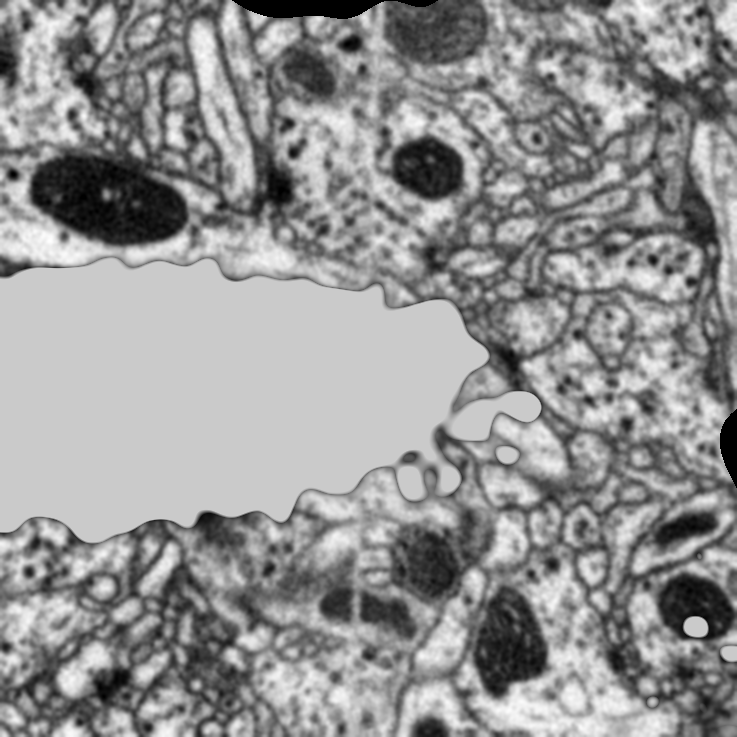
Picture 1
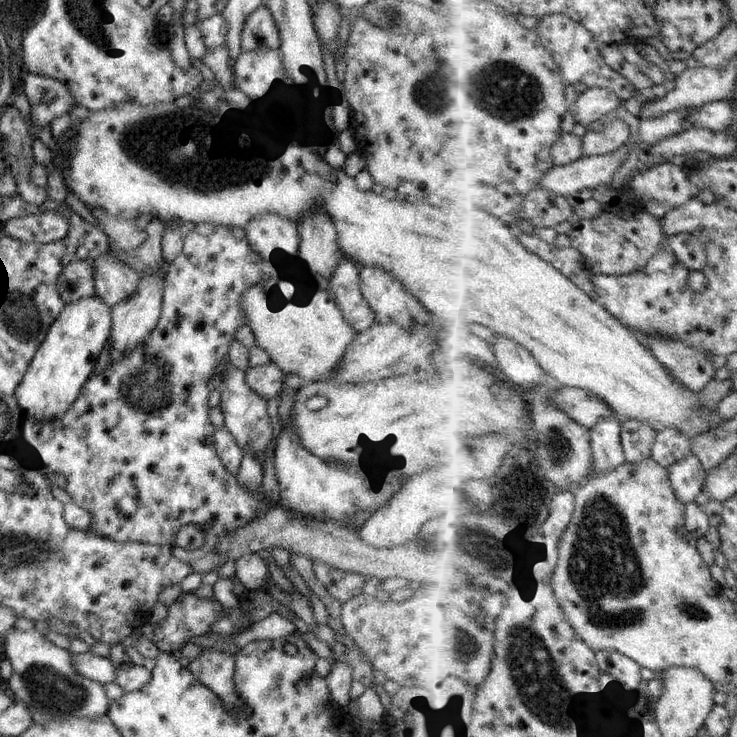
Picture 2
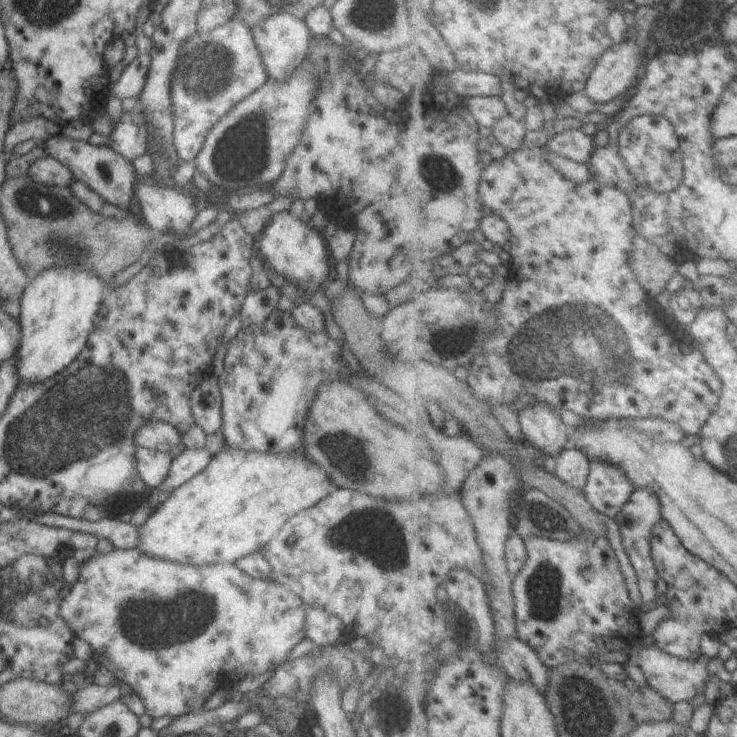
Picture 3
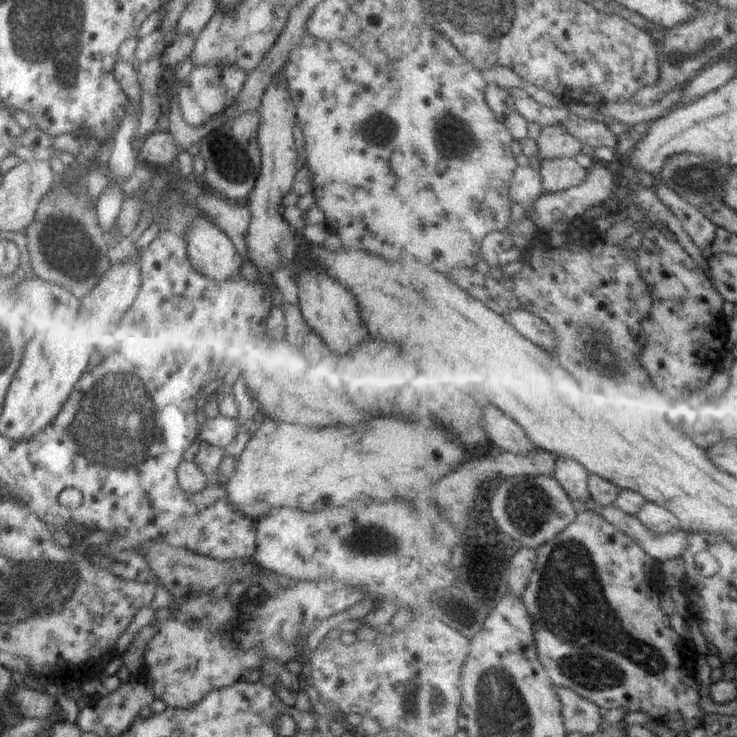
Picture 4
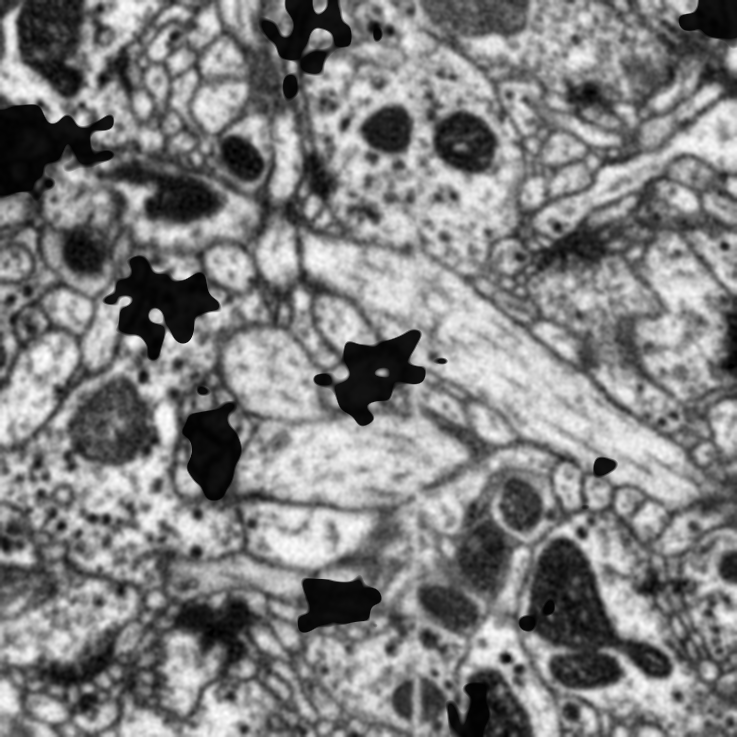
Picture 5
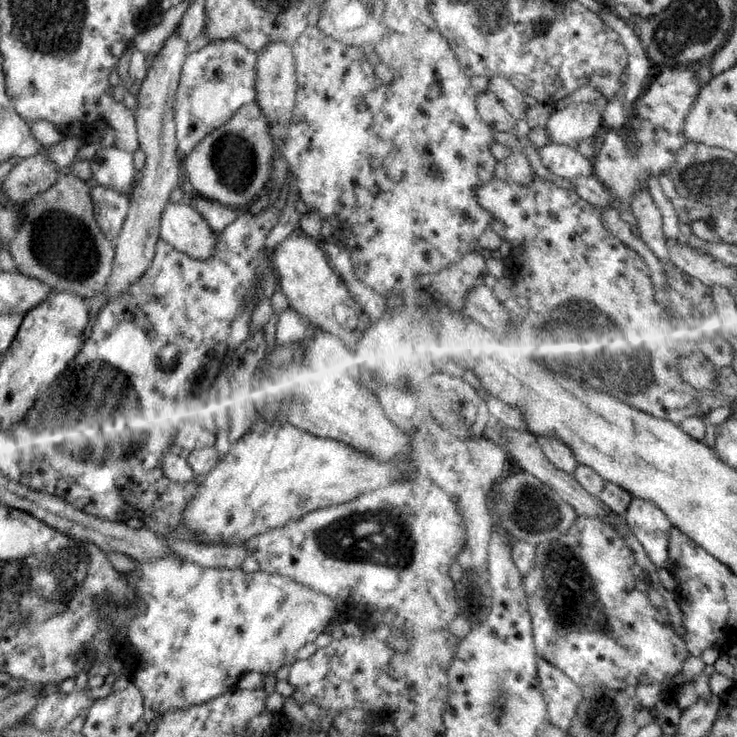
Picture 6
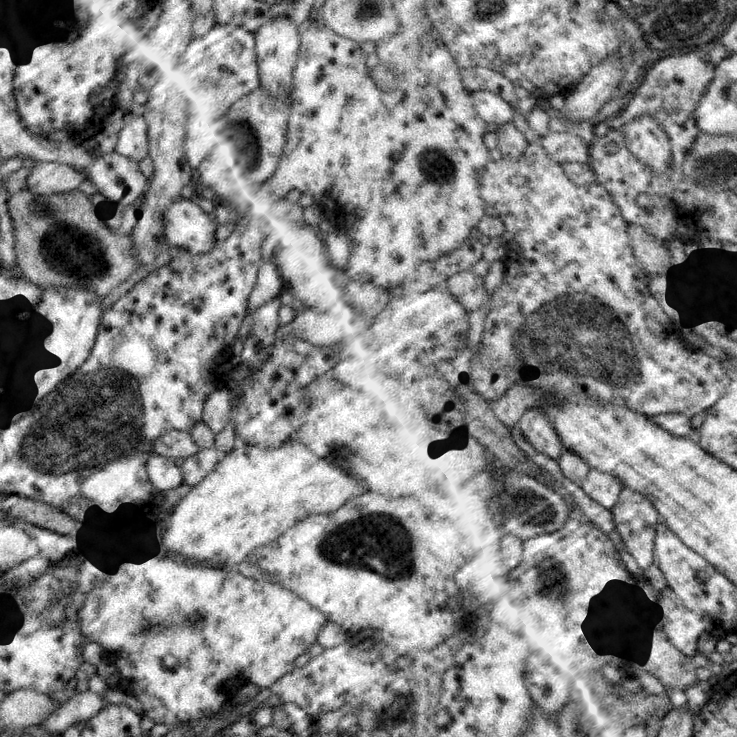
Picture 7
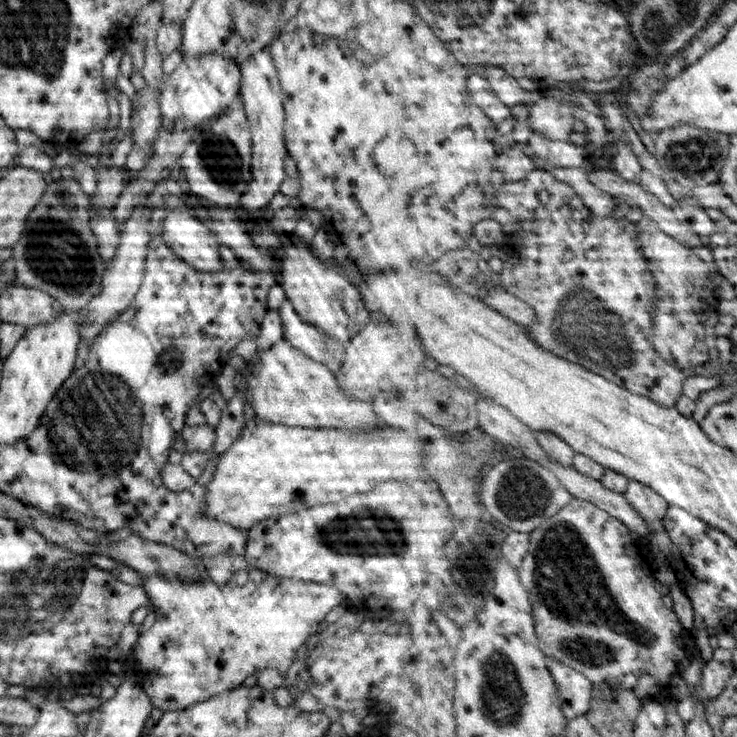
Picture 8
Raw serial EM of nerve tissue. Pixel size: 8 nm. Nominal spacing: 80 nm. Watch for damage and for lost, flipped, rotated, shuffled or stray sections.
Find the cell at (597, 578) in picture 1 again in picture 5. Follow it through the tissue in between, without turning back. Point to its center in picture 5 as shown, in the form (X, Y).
(651, 521)

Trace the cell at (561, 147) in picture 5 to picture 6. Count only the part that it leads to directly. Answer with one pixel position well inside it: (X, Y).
(566, 127)

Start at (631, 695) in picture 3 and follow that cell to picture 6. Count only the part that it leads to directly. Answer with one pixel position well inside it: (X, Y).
(608, 724)

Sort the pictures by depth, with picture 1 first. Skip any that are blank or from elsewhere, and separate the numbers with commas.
1, 2, 5, 4, 8, 6, 7, 3

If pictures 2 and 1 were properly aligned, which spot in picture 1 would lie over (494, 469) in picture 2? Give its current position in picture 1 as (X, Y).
(401, 544)

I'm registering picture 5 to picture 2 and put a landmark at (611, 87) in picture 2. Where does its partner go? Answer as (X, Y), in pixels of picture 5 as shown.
(572, 139)

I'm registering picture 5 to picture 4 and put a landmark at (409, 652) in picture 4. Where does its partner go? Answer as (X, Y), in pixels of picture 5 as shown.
(401, 651)

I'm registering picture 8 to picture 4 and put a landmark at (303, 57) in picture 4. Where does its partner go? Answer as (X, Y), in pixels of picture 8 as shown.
(287, 55)

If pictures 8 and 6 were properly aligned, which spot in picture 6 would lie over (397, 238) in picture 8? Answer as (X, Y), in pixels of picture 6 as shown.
(404, 247)

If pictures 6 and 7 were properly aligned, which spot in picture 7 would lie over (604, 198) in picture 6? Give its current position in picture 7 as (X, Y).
(607, 191)

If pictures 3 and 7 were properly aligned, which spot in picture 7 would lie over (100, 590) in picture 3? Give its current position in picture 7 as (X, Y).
(104, 596)

